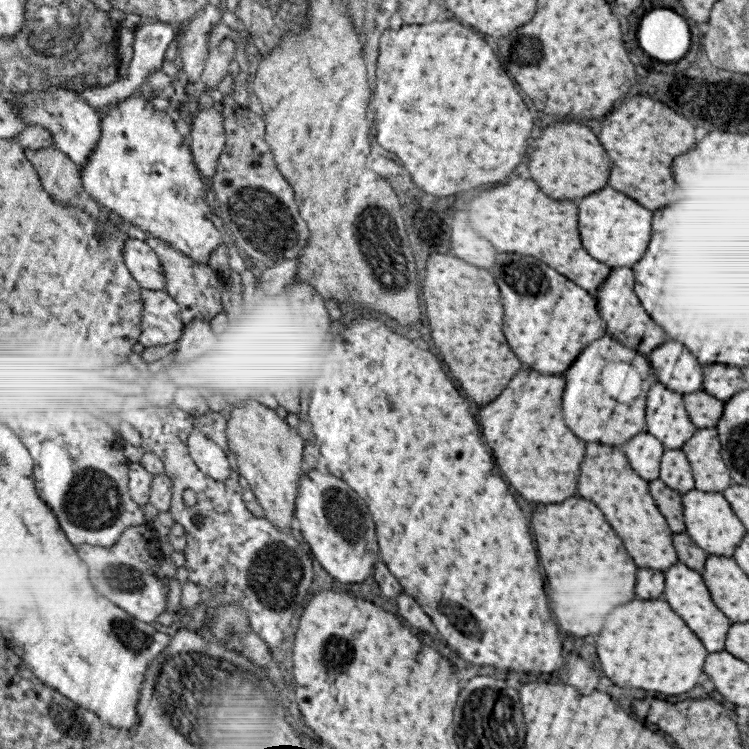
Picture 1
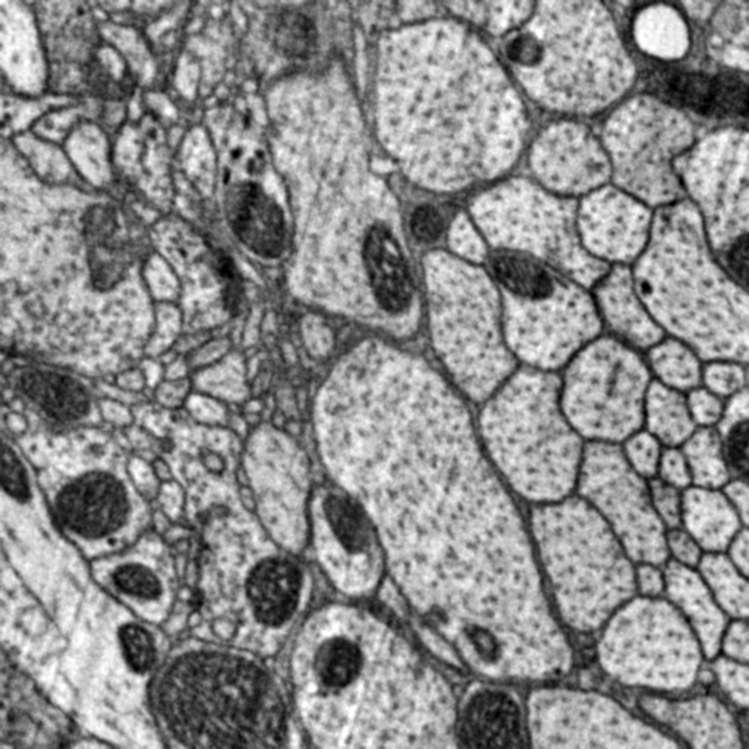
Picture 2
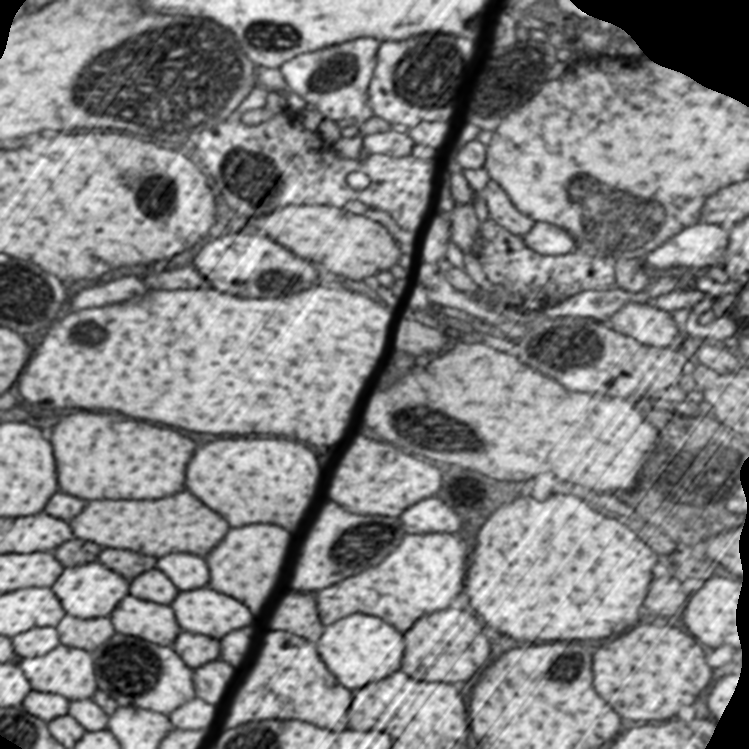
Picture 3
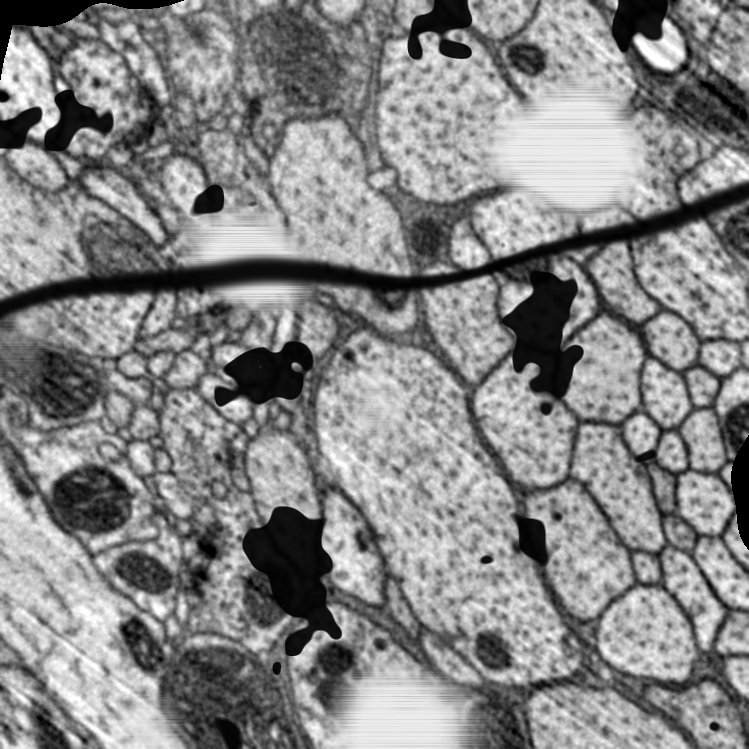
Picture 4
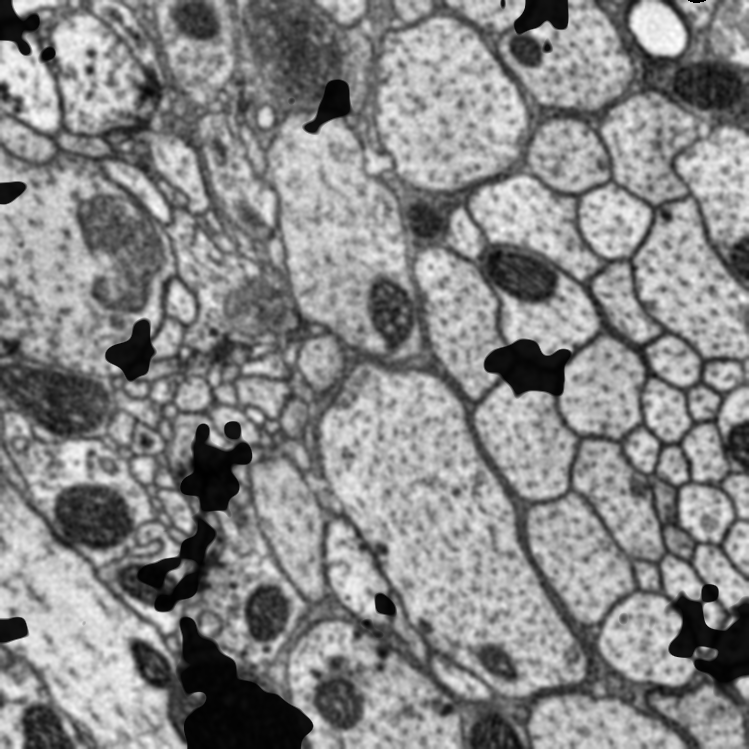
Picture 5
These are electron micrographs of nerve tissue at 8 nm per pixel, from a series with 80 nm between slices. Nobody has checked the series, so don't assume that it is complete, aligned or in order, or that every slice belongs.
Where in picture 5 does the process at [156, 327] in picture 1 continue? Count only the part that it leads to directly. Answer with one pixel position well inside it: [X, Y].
[166, 347]

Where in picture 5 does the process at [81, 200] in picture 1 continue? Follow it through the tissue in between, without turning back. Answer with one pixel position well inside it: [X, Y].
[26, 143]

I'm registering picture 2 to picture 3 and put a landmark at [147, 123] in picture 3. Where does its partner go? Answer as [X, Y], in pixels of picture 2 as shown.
[279, 710]

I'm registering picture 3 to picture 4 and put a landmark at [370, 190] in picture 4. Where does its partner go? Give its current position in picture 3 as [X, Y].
[541, 469]

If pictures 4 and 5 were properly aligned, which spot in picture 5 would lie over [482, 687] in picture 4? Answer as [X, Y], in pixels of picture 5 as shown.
[483, 692]

